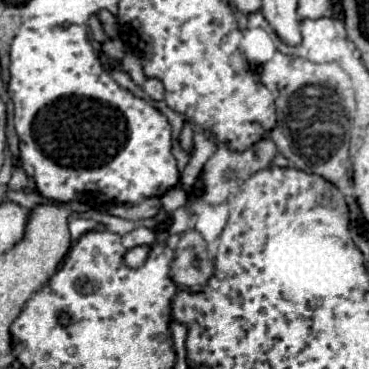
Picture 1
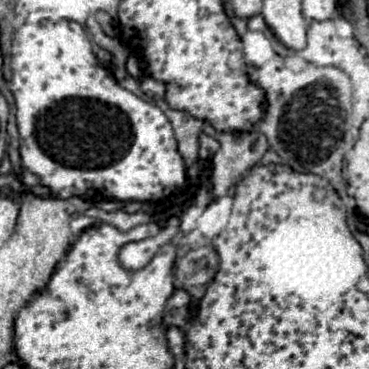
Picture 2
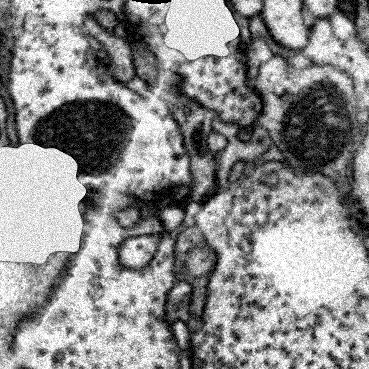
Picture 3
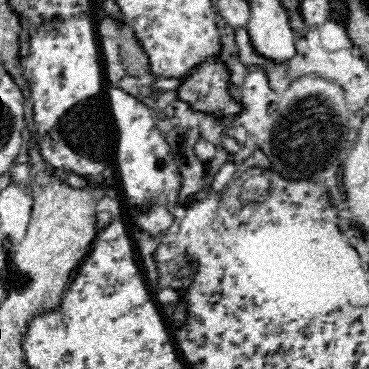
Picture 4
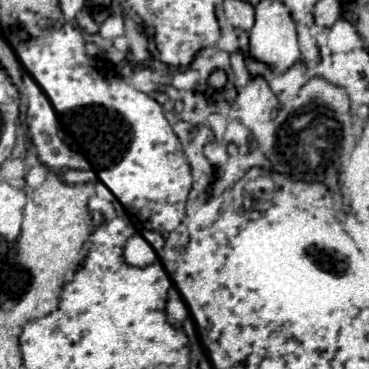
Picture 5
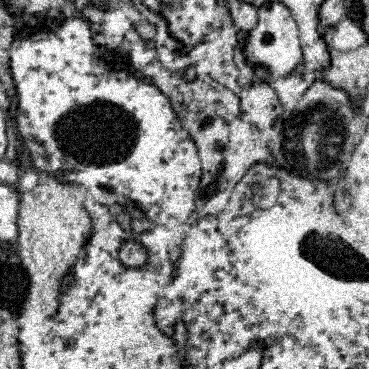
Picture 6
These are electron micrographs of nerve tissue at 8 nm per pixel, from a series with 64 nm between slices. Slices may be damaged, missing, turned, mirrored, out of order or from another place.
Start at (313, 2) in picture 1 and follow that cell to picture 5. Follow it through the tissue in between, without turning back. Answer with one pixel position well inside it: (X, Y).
(327, 12)

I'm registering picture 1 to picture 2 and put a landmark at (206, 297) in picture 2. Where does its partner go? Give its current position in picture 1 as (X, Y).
(205, 295)

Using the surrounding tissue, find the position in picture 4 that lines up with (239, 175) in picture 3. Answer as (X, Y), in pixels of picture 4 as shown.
(226, 182)

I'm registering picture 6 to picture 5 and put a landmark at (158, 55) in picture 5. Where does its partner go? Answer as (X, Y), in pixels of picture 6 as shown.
(164, 51)

